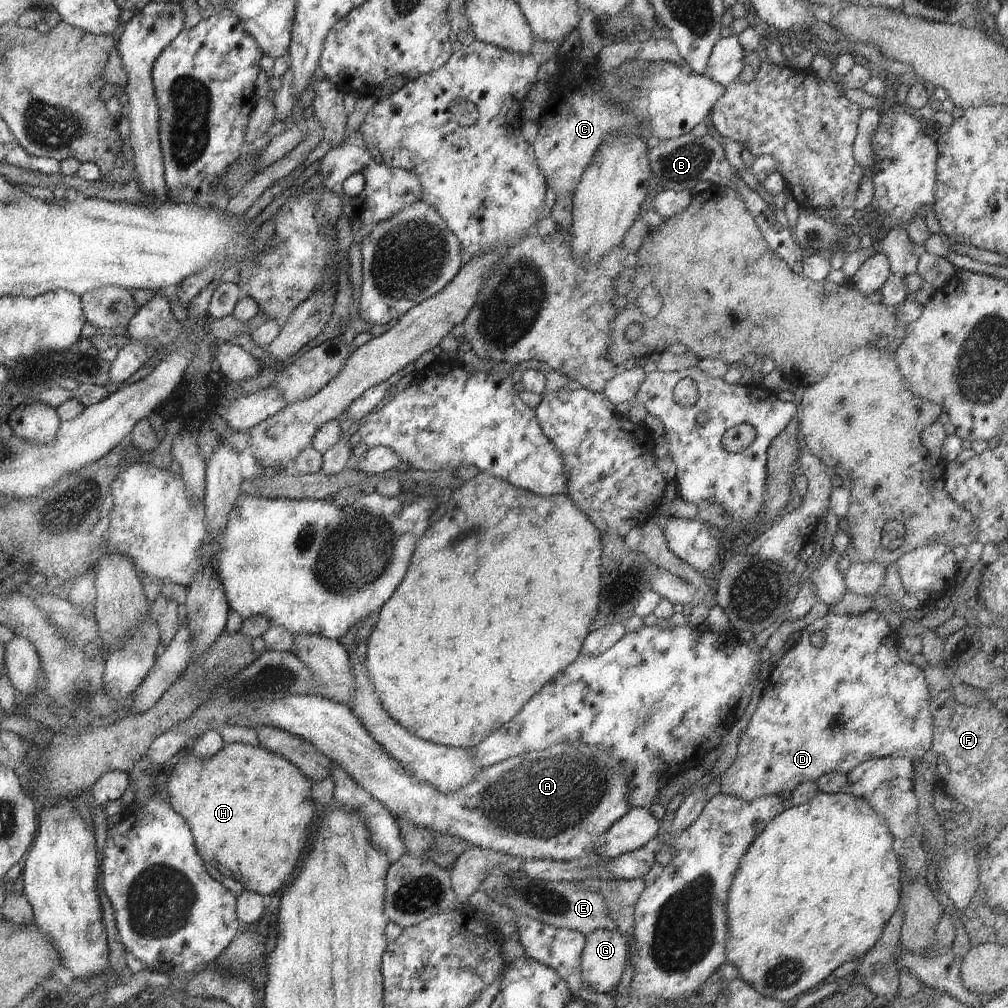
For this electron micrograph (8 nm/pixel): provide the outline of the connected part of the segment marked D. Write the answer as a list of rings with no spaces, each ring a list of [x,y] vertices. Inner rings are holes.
[[[855,609],[840,615],[829,613],[824,618],[818,618],[818,620],[806,625],[800,642],[785,652],[782,658],[776,662],[776,666],[770,674],[768,688],[762,690],[760,701],[752,707],[754,708],[754,716],[752,716],[750,724],[746,726],[746,734],[738,744],[738,756],[736,756],[732,766],[718,775],[721,780],[720,783],[718,782],[721,785],[720,793],[730,794],[750,802],[762,796],[780,794],[782,790],[792,793],[796,786],[807,781],[816,781],[824,774],[842,772],[842,774],[848,775],[856,769],[856,766],[874,758],[902,757],[910,758],[912,761],[922,758],[928,750],[932,749],[934,735],[934,720],[929,708],[930,690],[928,690],[928,684],[924,678],[924,671],[912,663],[900,660],[897,652],[899,638],[897,631],[893,631],[889,627],[884,614],[880,614],[876,609],[868,610],[864,614],[858,613]]]

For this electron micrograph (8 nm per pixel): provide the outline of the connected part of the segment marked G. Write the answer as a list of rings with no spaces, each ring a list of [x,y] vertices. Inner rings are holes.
[[[597,929],[585,936],[585,946],[580,956],[577,981],[585,984],[584,994],[608,994],[618,987],[622,974],[629,969],[628,941],[617,929]]]

